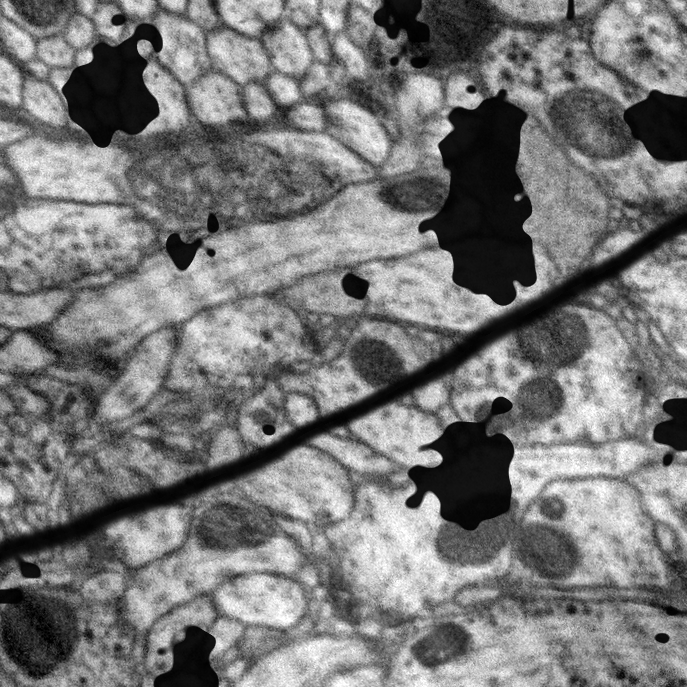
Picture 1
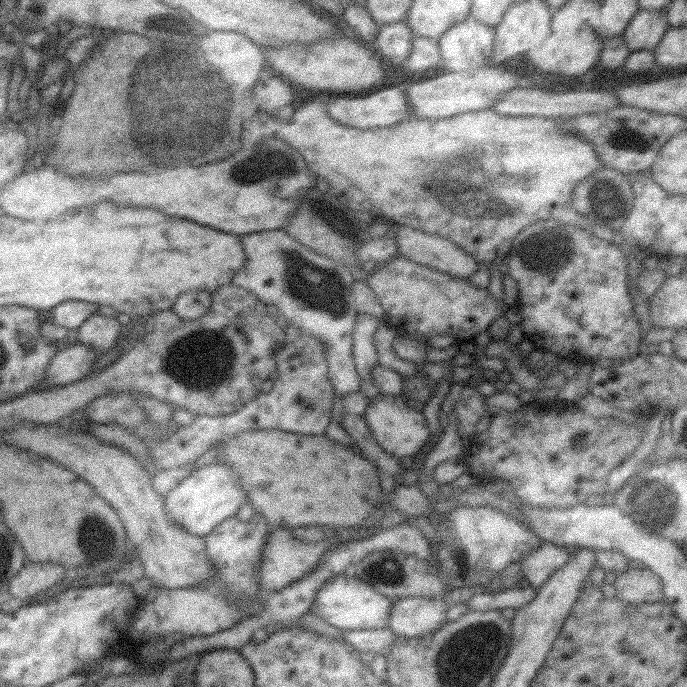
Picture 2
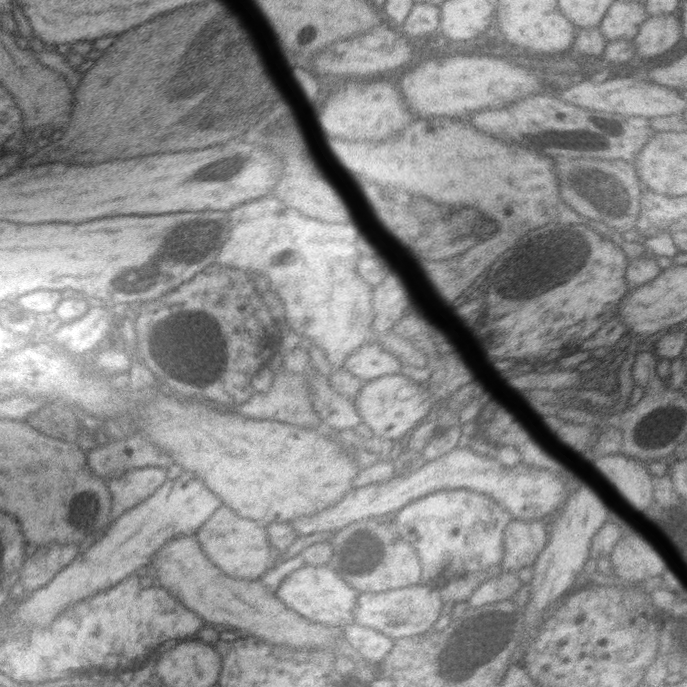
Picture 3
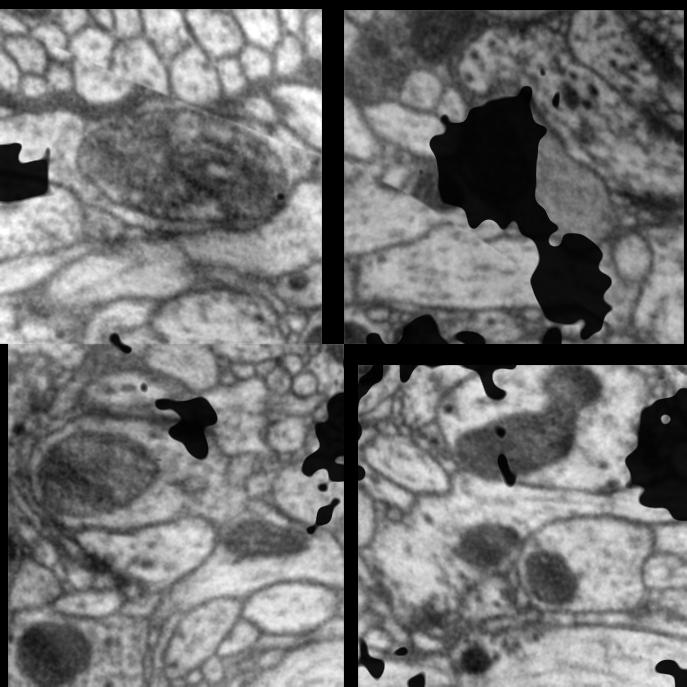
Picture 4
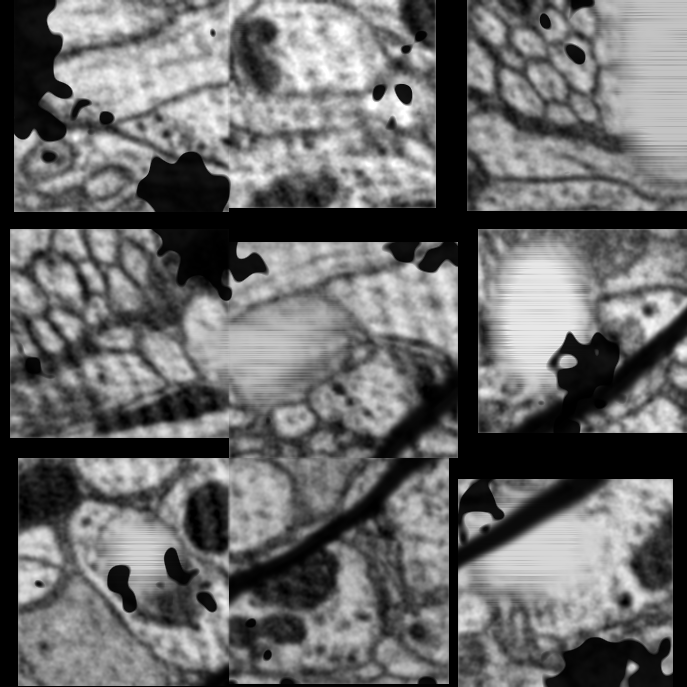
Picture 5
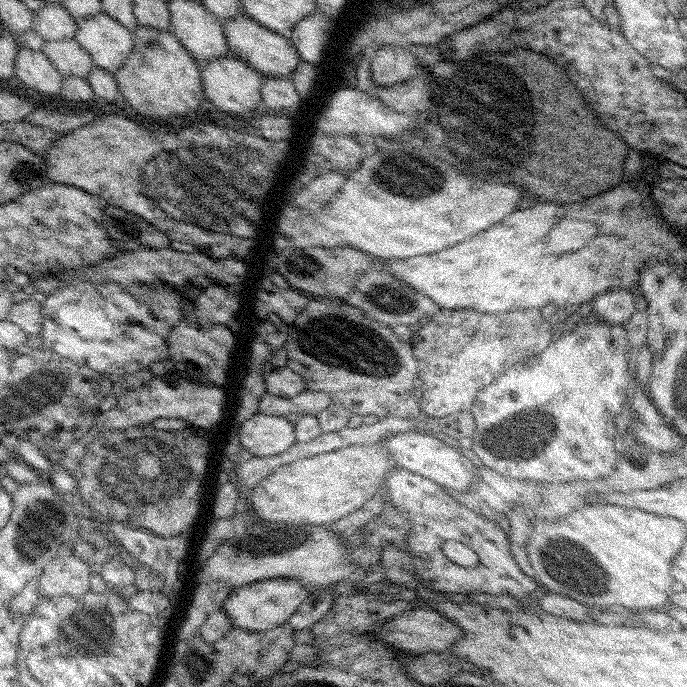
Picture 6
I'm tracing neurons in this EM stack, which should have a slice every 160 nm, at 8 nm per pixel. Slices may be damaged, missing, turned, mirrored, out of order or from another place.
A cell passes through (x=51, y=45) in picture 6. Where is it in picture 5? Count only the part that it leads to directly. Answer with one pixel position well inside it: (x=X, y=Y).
(x=550, y=84)

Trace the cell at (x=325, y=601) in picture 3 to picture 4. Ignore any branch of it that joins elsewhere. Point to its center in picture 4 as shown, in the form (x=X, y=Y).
(x=291, y=608)

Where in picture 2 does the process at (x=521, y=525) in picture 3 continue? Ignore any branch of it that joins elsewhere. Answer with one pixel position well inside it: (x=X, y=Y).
(x=538, y=564)

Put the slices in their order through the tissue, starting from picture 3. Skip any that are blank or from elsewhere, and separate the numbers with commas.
3, 2, 6, 4, 1, 5

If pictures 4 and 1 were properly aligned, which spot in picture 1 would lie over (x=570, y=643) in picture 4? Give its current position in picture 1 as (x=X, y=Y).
(x=585, y=621)

